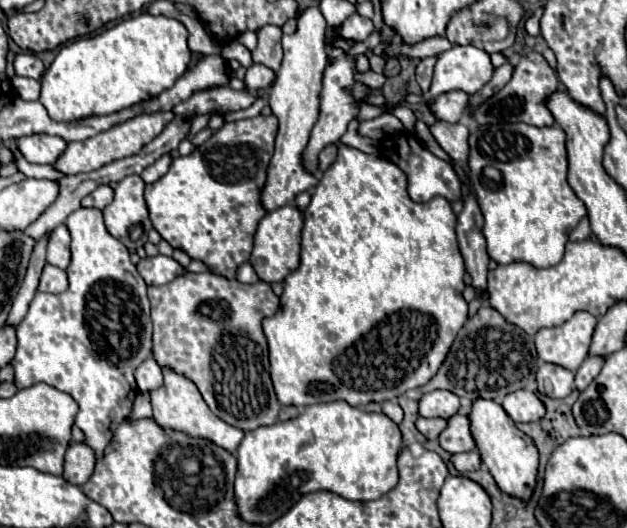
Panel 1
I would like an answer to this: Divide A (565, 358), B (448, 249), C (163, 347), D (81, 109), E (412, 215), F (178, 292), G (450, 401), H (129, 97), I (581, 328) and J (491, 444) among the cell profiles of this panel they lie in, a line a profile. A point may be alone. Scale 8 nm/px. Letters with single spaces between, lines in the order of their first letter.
A I
B E
C F
D H
G
J

